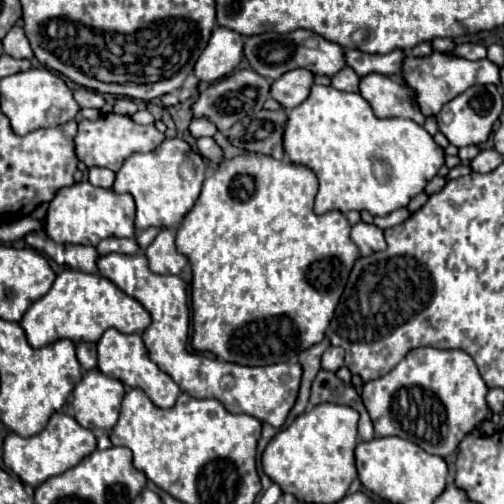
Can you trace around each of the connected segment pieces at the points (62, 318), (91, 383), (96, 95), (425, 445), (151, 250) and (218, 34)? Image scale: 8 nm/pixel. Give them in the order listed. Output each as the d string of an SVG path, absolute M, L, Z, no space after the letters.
M72 268L62 270L48 294L36 300L20 320L32 348L42 348L62 338L72 342L98 342L108 328L116 328L122 334L132 334L142 332L148 324L150 314L136 298L130 298L114 282L100 274L88 274Z
M96 368L88 370L72 392L72 408L76 422L88 430L112 430L118 422L124 392L126 388L120 380L100 374L100 370Z
M76 88L74 90L74 98L76 102L83 108L101 109L105 104L105 100L101 93L87 88Z
M416 348L386 376L366 382L362 402L372 418L376 436L398 436L418 444L428 454L446 458L488 416L486 392L488 386L466 352Z
M164 228L154 238L154 242L144 250L152 272L156 272L156 274L180 274L180 270L188 264L186 256L176 252L174 238L176 238L174 230Z
M218 26L204 52L200 54L196 66L194 66L194 76L200 82L214 82L224 76L228 76L242 60L242 36L234 30Z

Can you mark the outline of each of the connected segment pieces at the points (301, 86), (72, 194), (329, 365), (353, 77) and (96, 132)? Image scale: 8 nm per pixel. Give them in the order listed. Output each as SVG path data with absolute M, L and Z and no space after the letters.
M296 68L272 82L270 96L276 102L280 102L282 108L290 110L308 98L310 86L312 86L312 72L304 68Z
M84 178L82 182L60 188L56 192L52 202L48 204L44 230L56 244L98 246L98 242L108 236L132 238L136 234L134 200L130 194L116 194L114 190L96 188Z
M330 346L322 354L322 368L328 370L328 372L336 372L340 366L344 366L344 348Z
M348 66L332 76L332 86L344 92L358 92L358 82L360 82L360 76Z
M102 114L98 120L78 120L78 132L74 136L76 156L88 168L90 166L104 166L114 172L120 170L122 162L134 152L152 152L160 142L164 142L164 134L158 132L154 126L140 126L130 116L120 114Z

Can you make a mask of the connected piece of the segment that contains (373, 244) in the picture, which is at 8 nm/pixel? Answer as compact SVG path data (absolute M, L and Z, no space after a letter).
M358 222L352 228L352 240L358 246L362 256L370 256L372 252L378 250L386 250L386 240L384 240L384 232L376 226L376 224L366 224L366 222Z

